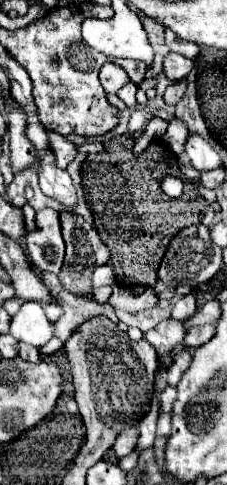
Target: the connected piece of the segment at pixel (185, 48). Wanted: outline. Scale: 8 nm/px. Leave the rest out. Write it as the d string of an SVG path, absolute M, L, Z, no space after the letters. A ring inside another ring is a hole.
M165 30L165 38L167 38L167 46L169 46L169 50L179 52L179 54L191 58L191 60L195 60L195 58L199 56L199 52L201 52L199 44L195 44L195 42L187 42L187 40L181 40L181 38L177 38L171 30Z

